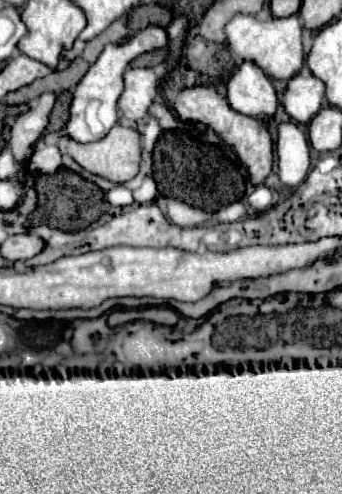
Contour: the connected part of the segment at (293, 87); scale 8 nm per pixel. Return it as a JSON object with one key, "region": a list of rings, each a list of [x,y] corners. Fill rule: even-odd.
{"region":[[[295,75],[287,83],[283,107],[291,119],[307,125],[313,119],[313,115],[321,109],[323,97],[325,97],[325,85],[321,79],[313,75],[311,77]]]}

